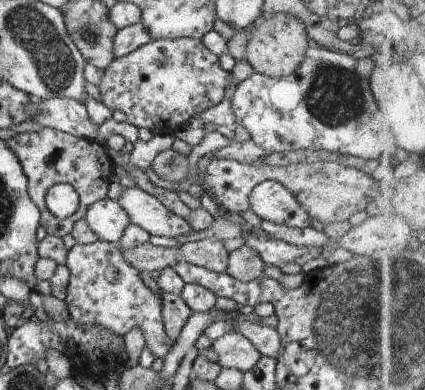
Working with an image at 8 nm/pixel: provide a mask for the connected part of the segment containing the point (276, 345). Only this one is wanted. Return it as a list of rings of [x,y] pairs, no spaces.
[[[237,318],[232,320],[232,330],[239,331],[245,338],[248,338],[261,355],[276,360],[281,346],[281,339],[276,327],[253,323],[245,318]]]

